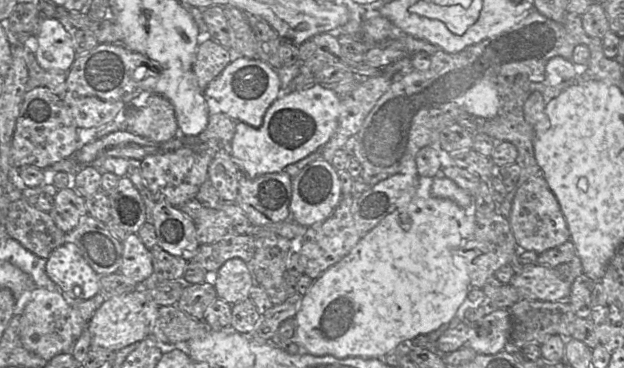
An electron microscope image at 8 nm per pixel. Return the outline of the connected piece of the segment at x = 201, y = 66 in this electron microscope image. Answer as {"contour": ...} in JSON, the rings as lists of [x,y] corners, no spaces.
{"contour":[[[210,37],[198,44],[193,73],[199,88],[205,90],[231,61],[230,50],[221,46]]]}

